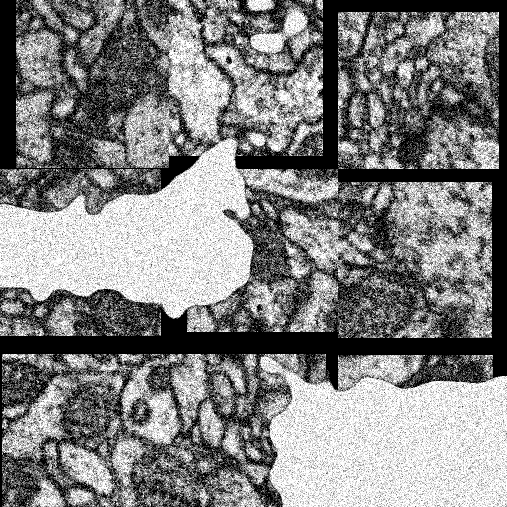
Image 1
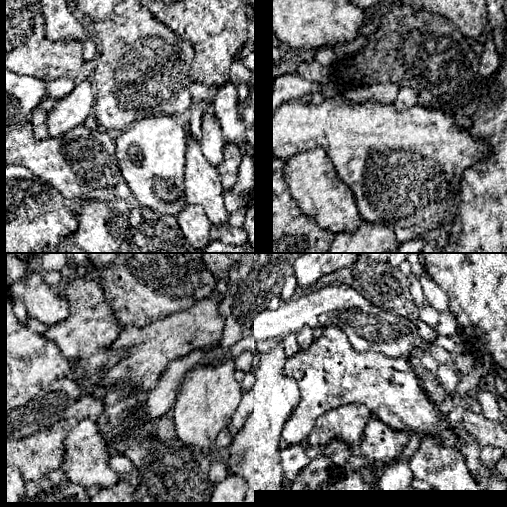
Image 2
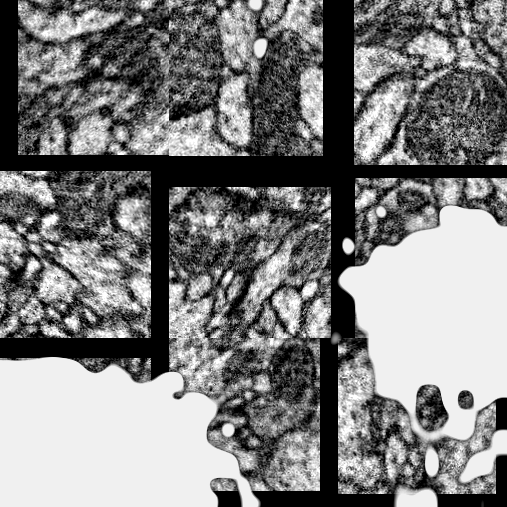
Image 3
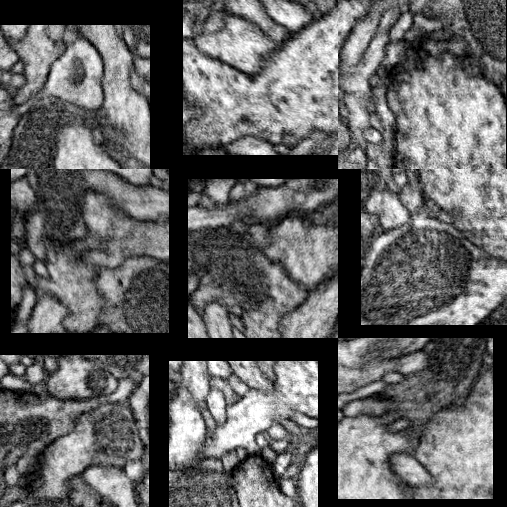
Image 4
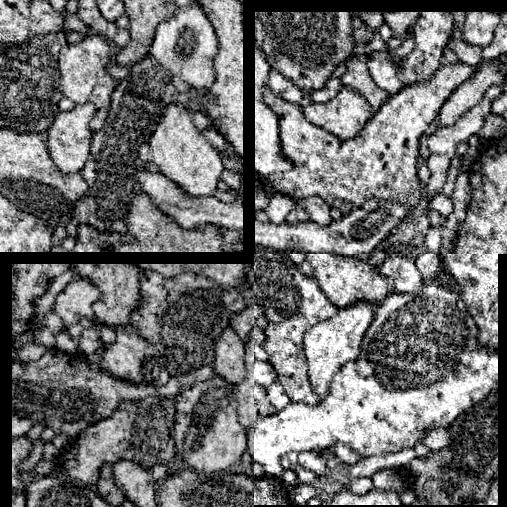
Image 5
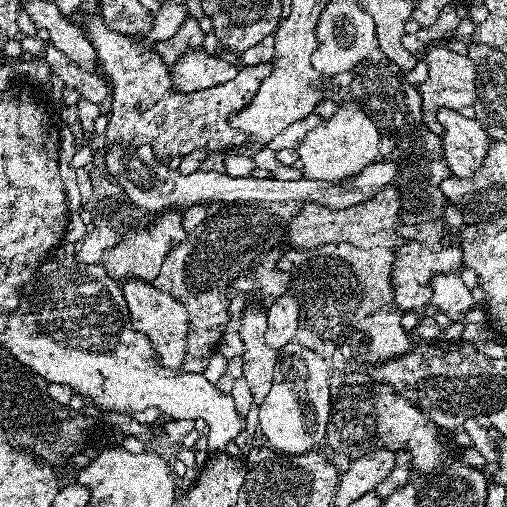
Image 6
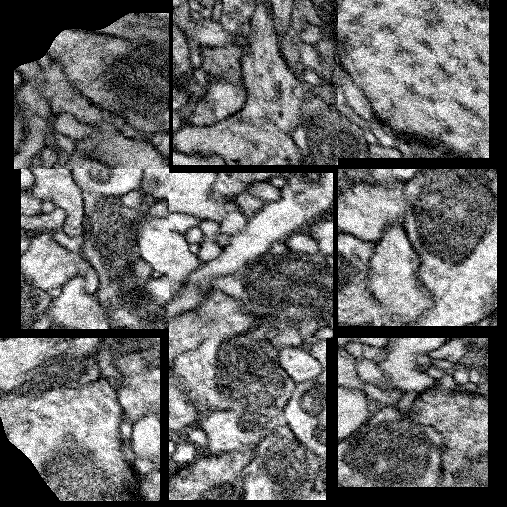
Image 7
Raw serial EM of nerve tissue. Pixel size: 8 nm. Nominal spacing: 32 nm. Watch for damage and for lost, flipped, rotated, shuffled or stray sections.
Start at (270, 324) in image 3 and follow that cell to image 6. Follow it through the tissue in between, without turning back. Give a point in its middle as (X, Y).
(398, 477)

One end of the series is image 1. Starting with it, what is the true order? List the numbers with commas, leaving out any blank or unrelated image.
1, 2, 7, 6, 5, 4, 3

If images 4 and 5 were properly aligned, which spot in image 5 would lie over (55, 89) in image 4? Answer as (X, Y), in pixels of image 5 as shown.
(159, 55)

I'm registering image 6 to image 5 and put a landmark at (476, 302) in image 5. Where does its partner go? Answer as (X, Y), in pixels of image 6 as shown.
(23, 268)

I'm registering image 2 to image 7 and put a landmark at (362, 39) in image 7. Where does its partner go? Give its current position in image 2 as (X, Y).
(492, 320)

